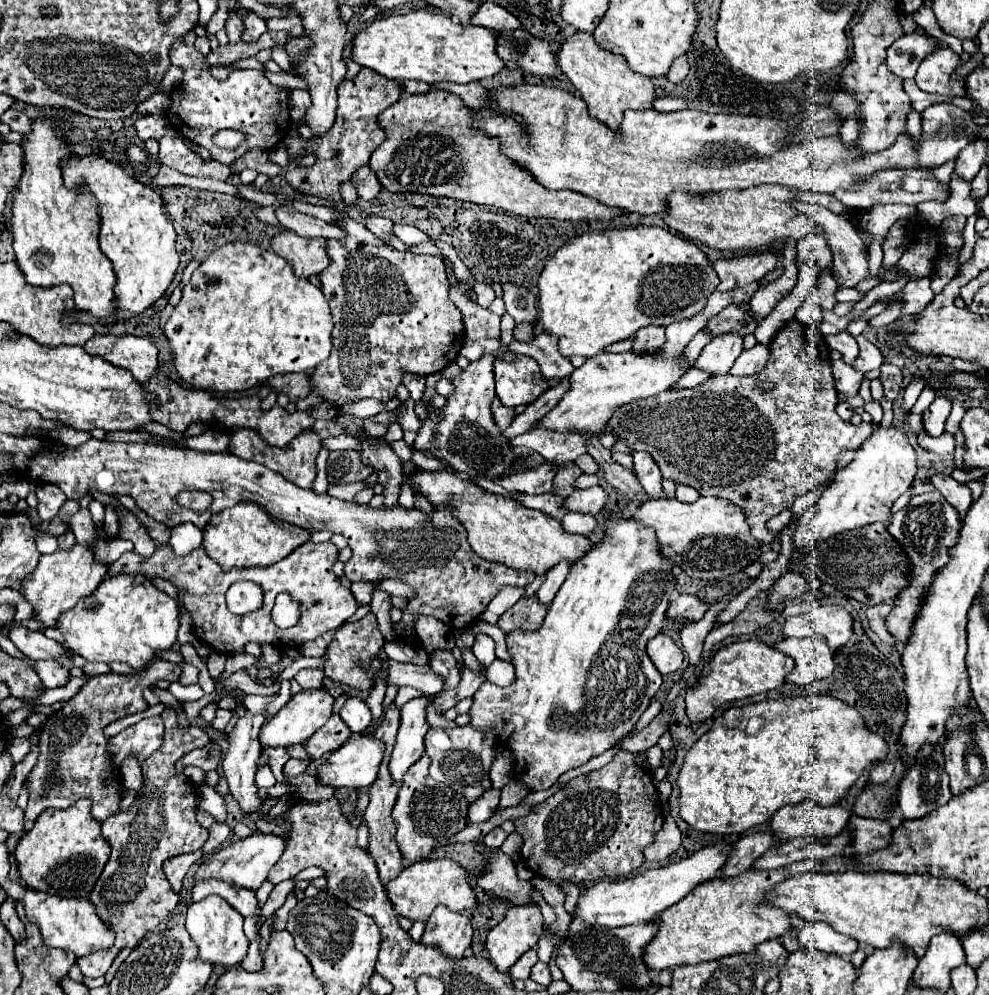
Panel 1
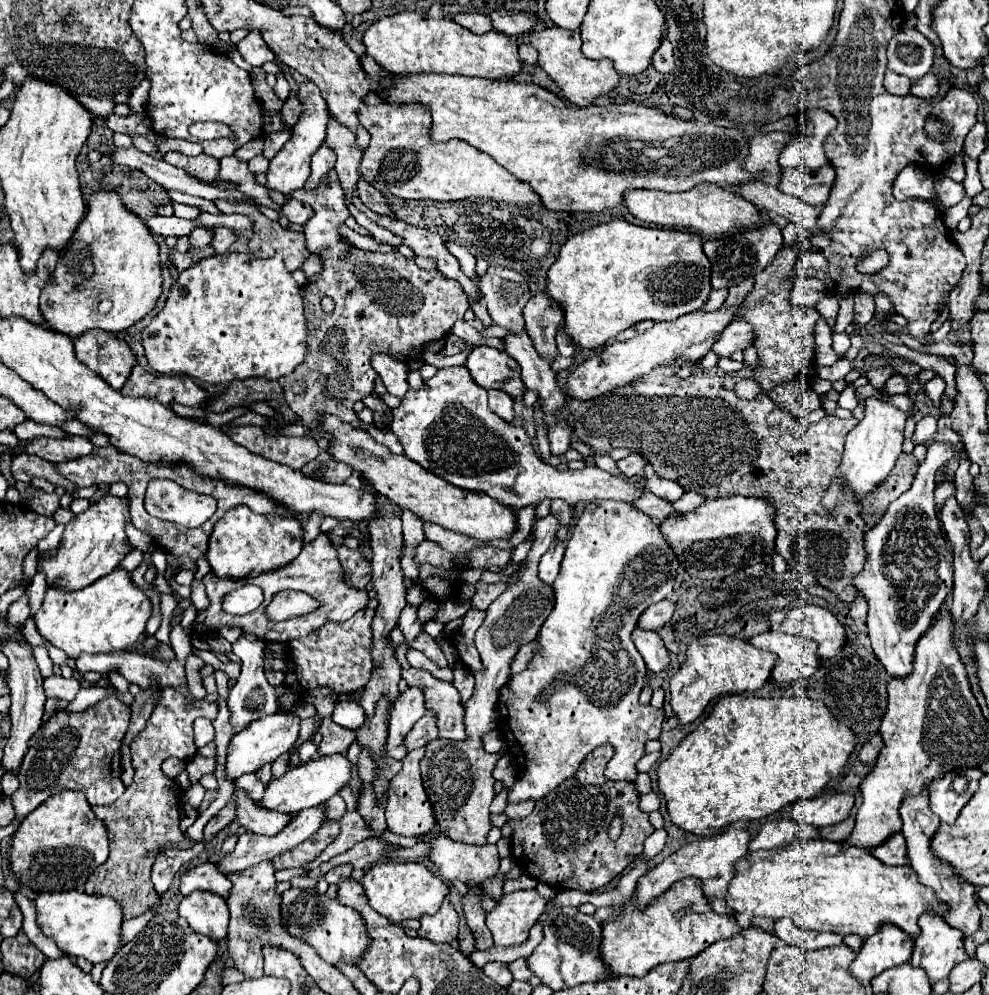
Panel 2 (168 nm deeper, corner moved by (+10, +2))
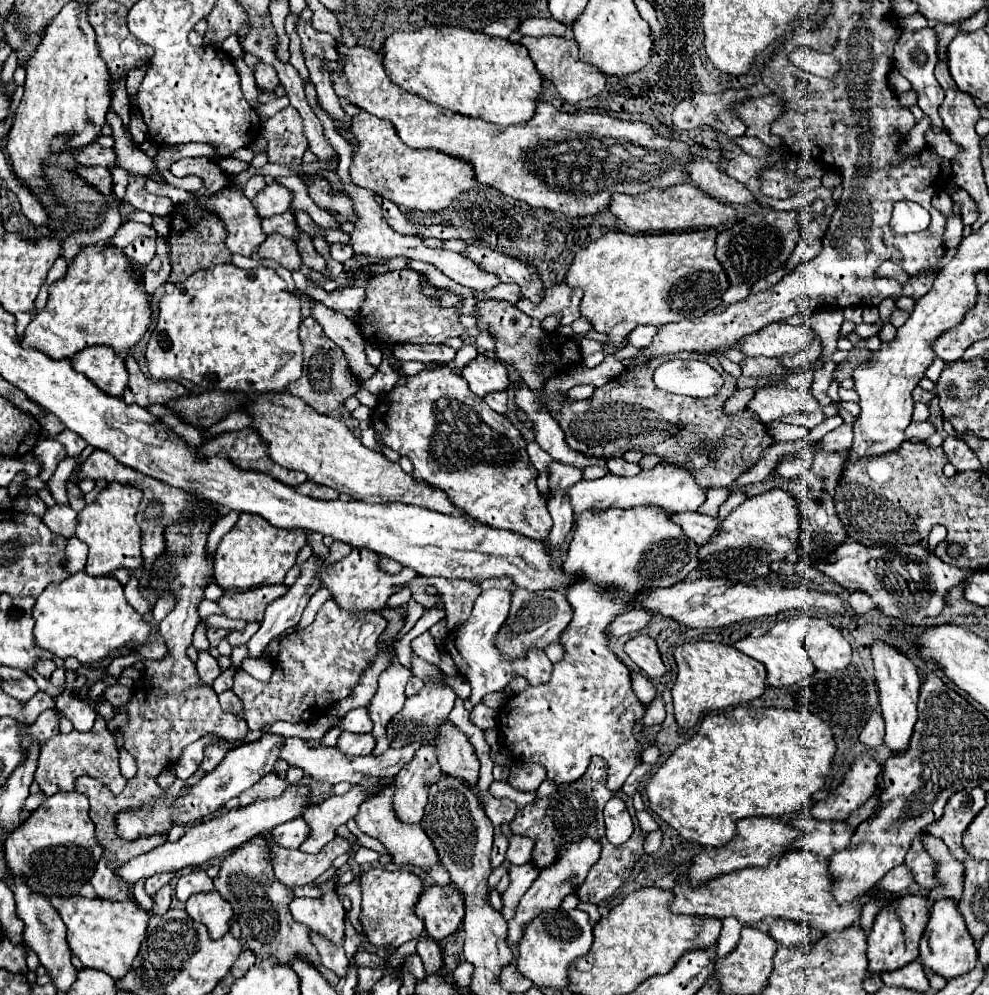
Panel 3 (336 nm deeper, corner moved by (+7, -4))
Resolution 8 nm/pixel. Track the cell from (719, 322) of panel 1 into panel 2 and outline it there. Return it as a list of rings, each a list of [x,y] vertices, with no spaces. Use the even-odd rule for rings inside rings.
[[[751,278],[751,280],[743,280],[743,282],[737,284],[737,286],[731,286],[731,288],[729,288],[729,296],[727,296],[727,300],[723,302],[723,308],[739,306],[739,304],[743,302],[743,296],[747,296],[747,292],[751,292],[751,284],[753,284],[753,278]]]

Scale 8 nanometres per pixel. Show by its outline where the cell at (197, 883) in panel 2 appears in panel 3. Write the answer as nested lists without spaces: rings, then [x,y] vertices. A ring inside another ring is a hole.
[[[194,870],[194,872],[190,872],[190,874],[178,878],[178,884],[176,884],[176,898],[178,898],[180,902],[186,902],[190,894],[210,892],[210,890],[214,890],[212,878],[210,878],[204,870]]]

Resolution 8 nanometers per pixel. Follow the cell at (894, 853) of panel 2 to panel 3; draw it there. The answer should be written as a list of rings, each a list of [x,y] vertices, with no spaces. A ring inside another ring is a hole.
[[[918,836],[908,854],[906,854],[906,866],[914,872],[914,878],[920,886],[924,886],[926,890],[932,890],[936,886],[936,860],[924,852],[924,846],[922,846],[922,836]]]

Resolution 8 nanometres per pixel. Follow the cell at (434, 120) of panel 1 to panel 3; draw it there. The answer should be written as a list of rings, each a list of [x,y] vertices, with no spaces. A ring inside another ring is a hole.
[[[360,112],[352,116],[352,122],[344,126],[334,120],[334,128],[338,132],[348,130],[352,134],[352,142],[358,142],[350,164],[350,180],[356,186],[364,186],[374,194],[398,204],[400,208],[412,210],[444,210],[452,198],[478,186],[474,182],[474,174],[470,174],[470,166],[466,162],[458,162],[458,158],[446,158],[446,154],[438,154],[438,150],[414,150],[408,148],[396,134],[390,122],[374,118],[372,114]]]

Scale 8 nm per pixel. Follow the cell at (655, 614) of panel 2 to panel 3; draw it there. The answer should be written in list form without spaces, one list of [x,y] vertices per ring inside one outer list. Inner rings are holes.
[[[628,610],[624,614],[618,614],[610,624],[608,624],[608,634],[612,636],[622,636],[622,634],[632,634],[644,628],[650,622],[652,614],[646,614],[646,610]]]

